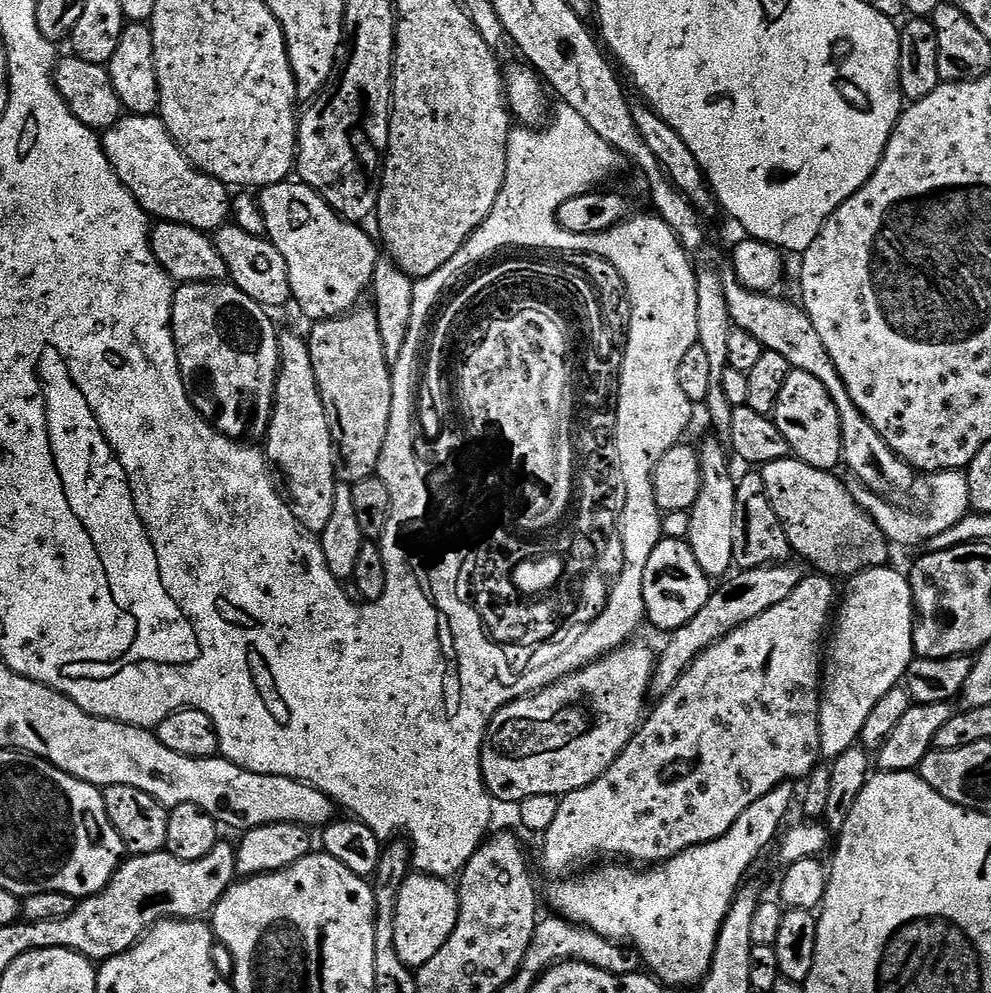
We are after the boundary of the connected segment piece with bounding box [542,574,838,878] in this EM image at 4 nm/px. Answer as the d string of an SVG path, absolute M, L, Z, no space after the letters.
M811 574L811 575L812 575L812 576L808 576L808 575L805 575L805 576L804 576L804 577L803 577L803 579L801 579L801 582L800 582L800 584L799 584L799 585L798 585L798 586L797 586L797 588L796 588L796 589L795 589L795 590L794 590L794 594L790 594L790 598L786 598L786 602L778 602L778 606L774 606L774 607L773 607L773 608L771 608L771 609L770 609L770 610L766 610L766 611L765 611L765 612L763 612L763 613L762 613L762 614L758 614L758 618L754 618L754 619L753 619L753 620L751 620L751 621L750 621L750 622L746 622L746 623L745 623L745 624L743 624L743 626L741 626L741 627L740 627L740 628L739 628L739 629L738 629L738 630L734 630L734 631L733 631L733 632L732 632L732 633L730 633L730 634L729 634L729 635L728 635L728 636L727 636L727 637L726 637L726 638L722 638L722 639L721 639L721 640L719 640L719 642L718 642L718 643L716 643L716 644L715 644L715 645L714 645L714 646L710 646L710 647L709 647L709 648L708 648L708 649L706 649L706 651L704 651L704 653L703 653L703 654L702 654L702 655L700 655L700 656L699 656L699 658L697 658L697 659L696 659L696 660L695 660L695 661L694 661L694 663L693 663L693 664L691 664L691 666L690 666L690 667L688 667L688 669L687 669L687 670L686 670L686 674L682 674L682 678L678 678L678 682L677 682L677 683L676 683L676 685L675 685L675 686L674 686L674 690L670 690L670 691L669 691L669 692L668 692L668 693L667 693L667 695L665 695L665 696L664 696L664 697L661 697L661 698L660 698L660 699L659 699L659 702L658 702L658 703L657 703L657 704L660 704L660 705L658 705L658 706L657 706L657 708L656 708L656 709L654 709L654 710L653 710L653 712L652 712L652 709L651 709L651 711L649 711L649 712L648 712L648 713L647 713L647 716L646 716L646 719L645 719L645 720L644 720L644 721L643 721L643 723L641 723L641 725L640 725L640 728L639 728L639 729L638 729L638 730L637 730L637 732L636 732L636 735L635 735L635 736L633 736L633 738L632 738L632 741L631 741L631 742L630 742L630 743L629 743L629 744L627 744L627 746L625 746L625 748L624 748L624 749L623 749L623 750L622 750L622 754L618 754L618 758L617 758L617 759L616 759L616 761L614 761L614 763L613 763L613 764L612 764L612 765L611 765L611 766L610 766L610 767L608 767L608 768L607 768L607 769L606 769L606 770L605 770L605 772L603 772L603 773L602 773L602 775L600 775L600 776L599 776L599 777L598 777L598 779L597 779L597 780L595 780L595 781L594 781L594 782L590 782L590 786L586 786L586 787L585 787L585 788L579 788L579 789L578 789L578 790L574 790L574 791L573 791L573 792L568 792L568 793L567 793L567 794L565 794L565 795L564 795L564 796L561 796L561 797L560 797L560 805L559 805L559 806L558 806L558 814L557 814L557 816L555 816L555 818L554 818L554 823L553 823L553 824L552 824L552 825L550 825L550 830L546 830L546 831L545 831L545 832L544 832L544 833L542 833L542 840L544 840L544 868L545 868L545 870L546 870L546 871L548 871L548 872L553 872L553 874L554 874L554 875L556 875L556 878L564 878L564 877L567 877L567 876L568 876L568 875L569 875L569 874L572 874L572 873L575 873L575 872L576 872L576 871L577 871L577 870L580 870L580 869L583 869L583 868L584 868L584 867L585 867L585 866L588 866L588 865L584 865L584 866L583 866L583 864L588 864L588 863L590 863L590 862L591 862L591 860L596 860L596 859L598 859L598 858L599 858L599 856L612 856L612 857L608 857L608 858L616 858L616 857L619 857L619 859L620 859L620 860L621 860L621 861L624 861L624 862L631 862L631 863L632 863L632 864L633 864L633 865L636 865L636 866L655 866L655 865L658 865L658 864L662 864L662 863L664 863L664 861L666 861L666 860L669 860L669 859L670 859L670 858L674 858L674 857L675 857L675 856L676 856L676 855L677 855L677 854L679 854L679 852L685 852L685 850L687 850L687 849L688 849L688 848L696 848L696 847L698 847L698 846L699 846L699 844L705 844L705 843L706 843L706 842L714 842L714 841L715 841L715 840L717 840L717 839L718 839L718 838L722 838L722 834L726 834L726 830L730 830L730 826L734 826L734 822L738 822L738 818L739 818L739 817L740 817L740 815L741 815L741 814L743 814L743 813L744 813L744 812L745 812L745 810L747 810L747 809L748 809L748 808L749 808L749 806L754 806L754 802L758 802L758 798L762 798L762 797L763 797L763 796L765 796L765 795L766 795L766 794L770 794L770 790L774 790L774 789L775 789L775 788L776 788L776 787L777 787L777 786L778 786L778 785L779 785L779 784L786 784L786 783L789 783L789 782L797 782L797 781L796 781L796 780L800 780L800 779L801 779L801 780L800 780L800 781L803 781L803 780L804 780L804 779L805 779L805 778L807 778L807 777L809 777L809 776L811 776L811 774L812 774L812 772L813 772L813 771L814 771L814 769L816 769L816 768L817 768L817 765L819 765L819 764L820 764L820 763L821 763L821 760L822 760L822 757L821 757L821 754L820 754L820 701L821 701L821 699L822 699L822 656L821 656L821 660L820 660L820 643L822 643L822 642L823 642L823 640L824 640L824 627L826 627L826 626L827 626L827 624L828 624L828 615L830 615L830 614L831 614L831 612L832 612L832 615L833 615L833 612L834 612L834 605L835 605L835 604L836 604L836 603L837 603L837 600L838 600L838 592L837 592L837 596L836 596L836 588L835 588L835 586L834 586L834 585L832 585L832 584L835 584L835 583L833 583L833 581L832 581L832 580L831 580L831 579L829 579L829 577L827 577L827 576L825 576L825 575L823 575L823 574Z

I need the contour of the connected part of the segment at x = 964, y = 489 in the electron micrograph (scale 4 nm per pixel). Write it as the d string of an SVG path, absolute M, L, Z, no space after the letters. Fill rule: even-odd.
M963 471L937 472L931 477L932 497L928 500L928 509L925 512L911 512L911 507L890 504L887 500L875 496L870 491L865 491L859 497L860 507L871 516L872 520L882 530L882 534L893 545L901 544L904 548L916 548L927 545L930 538L938 538L950 530L962 518L969 515L972 503L970 502L970 486L967 475Z

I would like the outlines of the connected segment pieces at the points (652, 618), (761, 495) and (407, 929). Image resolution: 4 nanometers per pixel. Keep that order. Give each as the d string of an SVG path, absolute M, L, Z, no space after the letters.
M661 538L646 562L646 574L642 576L642 598L647 623L661 628L664 634L671 634L677 628L686 626L702 606L706 606L714 591L713 581L698 566L698 558L690 550L687 540Z
M748 470L736 482L733 565L740 570L771 568L774 564L785 563L792 555L790 538L786 538L786 530L782 522L778 522L778 514L774 514L774 506L770 506L768 501L763 475L759 471Z
M409 874L406 882L402 882L402 890L398 894L398 914L394 918L394 946L398 950L398 958L413 970L420 968L454 934L454 926L460 913L460 893L451 888L447 879L439 876Z

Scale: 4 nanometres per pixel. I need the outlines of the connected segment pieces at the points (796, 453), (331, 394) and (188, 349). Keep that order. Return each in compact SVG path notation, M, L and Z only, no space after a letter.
M795 370L790 372L782 392L778 394L774 419L795 459L823 472L832 472L836 467L841 467L842 422L838 418L838 406L834 406L826 386L822 386L814 374Z
M357 307L333 320L313 323L312 333L306 336L310 362L314 362L314 378L318 382L332 446L338 457L336 475L349 486L376 475L382 442L386 442L386 426L390 423L392 370L382 350L375 307L364 307Z
M231 282L218 284L181 284L176 288L176 296L172 300L172 337L176 343L178 366L182 374L182 382L188 391L188 397L203 420L208 421L213 428L229 436L232 440L241 442L260 442L268 435L268 427L272 421L272 407L276 401L276 383L280 373L280 332L271 320L269 309L263 308L254 298L250 298L242 289Z

